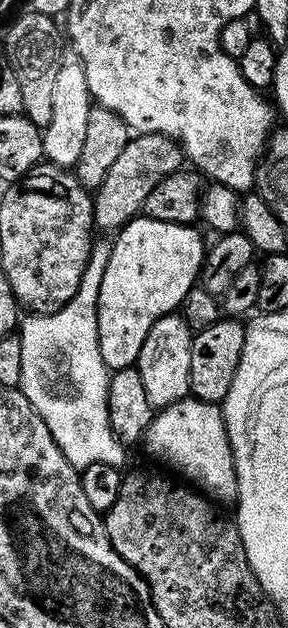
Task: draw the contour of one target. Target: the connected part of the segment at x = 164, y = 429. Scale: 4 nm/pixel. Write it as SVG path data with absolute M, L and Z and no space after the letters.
M188 398L158 409L147 431L146 444L147 452L153 459L176 468L184 476L180 476L184 481L190 482L216 505L234 505L238 501L235 455L227 437L227 424L223 421L220 405Z

